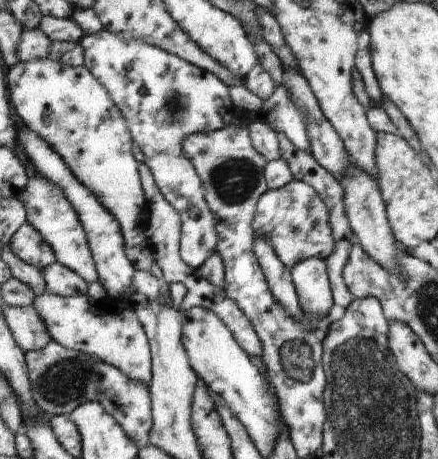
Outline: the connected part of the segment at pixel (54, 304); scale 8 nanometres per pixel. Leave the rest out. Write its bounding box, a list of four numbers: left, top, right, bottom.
[32,291,152,387]

